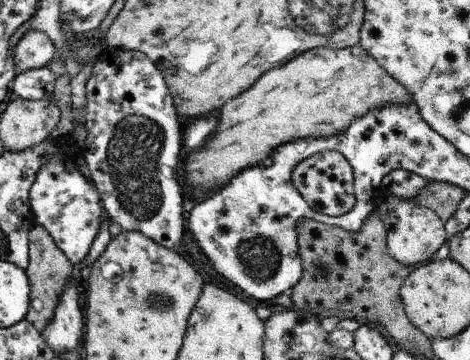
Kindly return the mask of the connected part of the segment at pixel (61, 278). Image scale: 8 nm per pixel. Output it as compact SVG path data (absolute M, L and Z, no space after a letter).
M36 224L29 233L29 260L25 272L32 286L32 302L29 304L30 309L25 320L42 333L54 320L55 309L58 308L59 299L67 290L69 281L80 278L80 274L65 253L58 248L53 237L41 225Z

